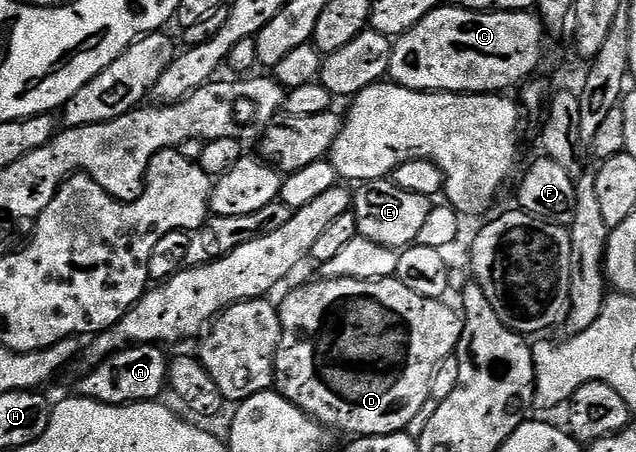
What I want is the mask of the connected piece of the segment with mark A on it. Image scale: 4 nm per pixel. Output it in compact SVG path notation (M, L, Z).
M131 344L114 353L108 360L89 369L86 377L78 384L77 395L87 400L97 400L100 404L140 404L154 402L168 388L166 375L170 360L158 344Z

